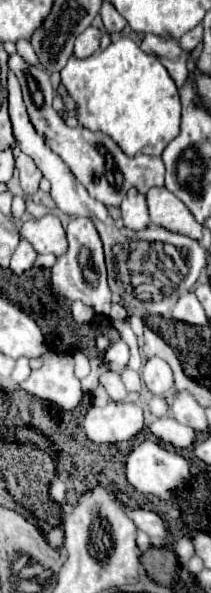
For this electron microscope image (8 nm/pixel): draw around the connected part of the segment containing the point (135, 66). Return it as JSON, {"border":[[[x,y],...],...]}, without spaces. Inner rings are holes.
{"border":[[[118,38],[106,50],[100,50],[86,60],[72,56],[60,76],[68,94],[78,104],[78,122],[92,132],[108,134],[130,158],[136,154],[160,156],[168,142],[172,142],[180,132],[180,98],[176,94],[174,80],[156,56],[146,54],[130,38]]]}

